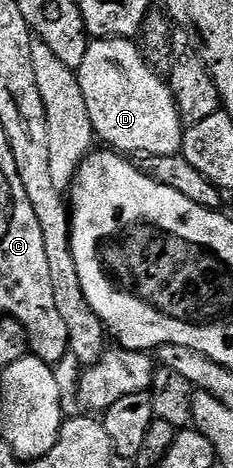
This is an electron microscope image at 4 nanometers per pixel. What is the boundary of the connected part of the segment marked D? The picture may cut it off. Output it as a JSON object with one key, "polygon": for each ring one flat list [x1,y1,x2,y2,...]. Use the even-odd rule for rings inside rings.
{"polygon":[[94,38,76,70,95,137,122,154,179,155,184,125,169,83,151,68,130,38]]}

